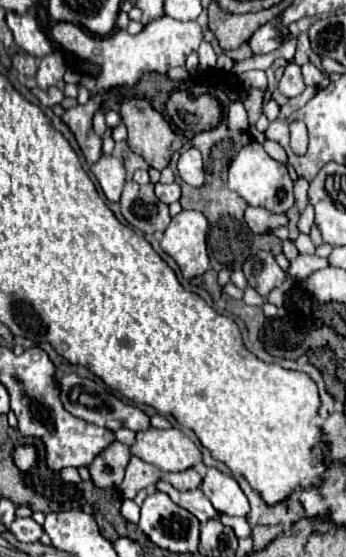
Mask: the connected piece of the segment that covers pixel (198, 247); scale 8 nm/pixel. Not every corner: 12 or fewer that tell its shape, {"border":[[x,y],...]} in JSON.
{"border":[[181,210],[161,248],[187,280],[209,268],[207,218]]}

